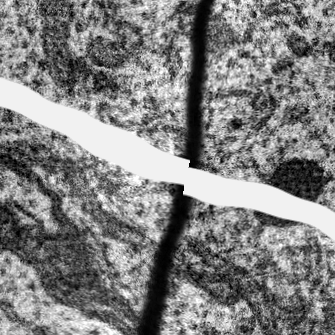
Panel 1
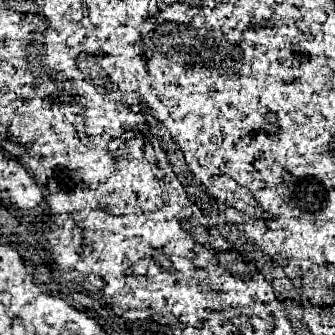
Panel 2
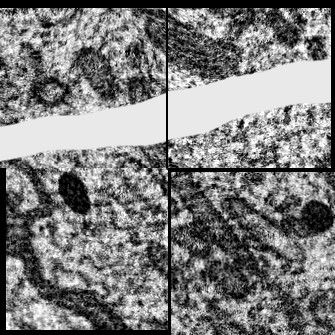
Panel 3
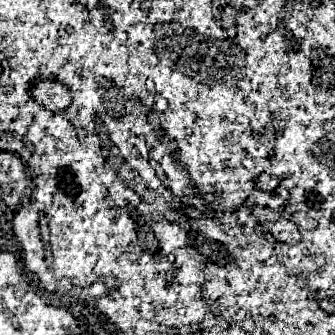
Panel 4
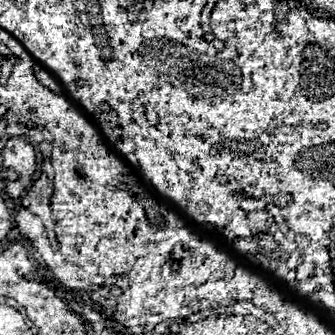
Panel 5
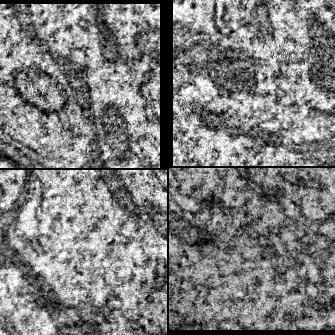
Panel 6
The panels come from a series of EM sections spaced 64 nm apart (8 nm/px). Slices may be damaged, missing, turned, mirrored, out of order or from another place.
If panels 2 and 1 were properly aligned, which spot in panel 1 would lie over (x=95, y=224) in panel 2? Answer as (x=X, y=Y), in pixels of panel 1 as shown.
(x=105, y=239)

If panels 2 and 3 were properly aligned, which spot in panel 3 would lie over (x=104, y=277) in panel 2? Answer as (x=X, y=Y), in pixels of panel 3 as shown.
(x=111, y=282)

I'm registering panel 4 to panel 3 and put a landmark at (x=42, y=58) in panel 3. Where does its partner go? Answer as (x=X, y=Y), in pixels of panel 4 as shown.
(x=46, y=60)

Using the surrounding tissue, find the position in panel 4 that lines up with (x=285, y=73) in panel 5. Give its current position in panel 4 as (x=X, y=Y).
(x=291, y=65)

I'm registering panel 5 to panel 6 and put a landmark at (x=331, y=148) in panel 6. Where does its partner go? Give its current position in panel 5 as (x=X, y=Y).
(x=320, y=158)

